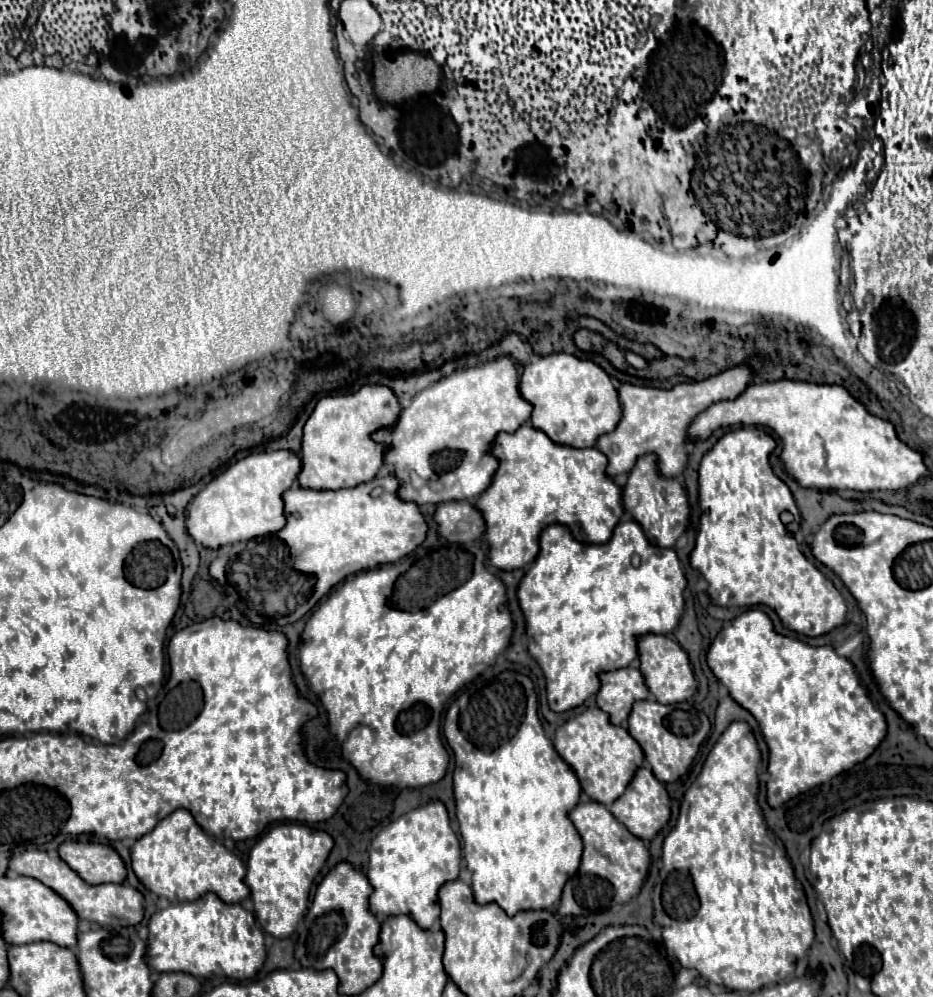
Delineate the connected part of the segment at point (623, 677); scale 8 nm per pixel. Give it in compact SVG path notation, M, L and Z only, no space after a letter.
M637 667L605 671L599 675L601 687L597 693L597 707L609 715L613 725L625 725L631 705L647 699L649 689Z

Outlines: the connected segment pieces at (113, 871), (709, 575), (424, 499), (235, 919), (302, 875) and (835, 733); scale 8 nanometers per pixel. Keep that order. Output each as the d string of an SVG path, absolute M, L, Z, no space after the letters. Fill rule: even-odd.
M65 841L59 845L59 857L87 883L123 883L127 877L125 865L115 849L95 843Z
M749 427L725 433L715 443L715 447L705 453L699 465L699 507L703 511L703 517L699 523L695 549L689 555L689 563L709 583L707 593L715 605L765 605L779 615L781 623L787 629L799 635L819 637L845 621L847 607L833 583L799 551L799 545L793 537L793 531L799 529L799 511L789 487L781 479L777 479L777 475L773 475L773 469L769 467L769 455L773 449L775 441L771 435L767 435L763 429ZM783 511L795 515L795 521L783 525L779 519Z
M501 357L497 361L485 363L481 367L471 367L471 369L459 369L453 371L449 377L441 379L439 383L423 389L407 409L403 409L391 427L383 427L375 431L373 439L381 445L385 445L383 453L383 463L395 467L395 477L401 481L397 495L401 501L413 501L417 505L437 505L437 503L447 503L447 501L471 501L473 497L481 495L489 483L491 477L497 469L497 459L491 457L491 443L499 431L513 433L517 431L523 423L529 421L531 415L531 405L521 399L517 391L519 383L519 365L511 357ZM443 451L443 471L435 467L435 455ZM411 473L415 473L425 485L415 489L411 485Z
M207 893L193 903L169 905L151 917L145 959L157 973L181 971L203 979L219 975L247 981L261 971L265 961L263 931L241 905L227 905L215 893Z
M279 823L267 831L249 853L245 885L251 889L257 923L269 935L291 937L309 905L313 879L321 871L333 839L325 831L315 831L303 823Z
M759 609L741 613L719 631L707 651L707 665L717 681L727 687L733 701L747 709L761 727L769 747L767 803L773 809L865 761L885 737L885 717L873 707L869 695L859 685L853 665L831 647L809 647L797 639L777 635L771 619Z

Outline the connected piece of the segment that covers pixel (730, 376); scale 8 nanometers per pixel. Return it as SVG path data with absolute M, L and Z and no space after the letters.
M739 365L719 375L713 375L705 381L679 383L669 391L629 383L621 385L617 389L621 403L621 421L611 433L605 433L597 439L597 449L609 459L607 475L609 477L627 475L639 457L653 453L657 455L657 473L661 477L677 477L687 463L685 445L689 423L709 405L723 399L735 399L747 387L749 381L751 381L749 367Z

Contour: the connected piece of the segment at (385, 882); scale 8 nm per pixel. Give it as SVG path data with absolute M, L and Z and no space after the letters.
M431 801L425 807L413 809L401 815L397 821L389 823L385 829L381 829L371 843L367 877L373 887L373 893L369 897L369 911L373 915L385 915L385 917L407 913L421 929L431 929L433 923L439 919L437 891L443 883L455 881L459 877L459 867L461 867L461 845L449 825L449 815L445 805L439 801Z

